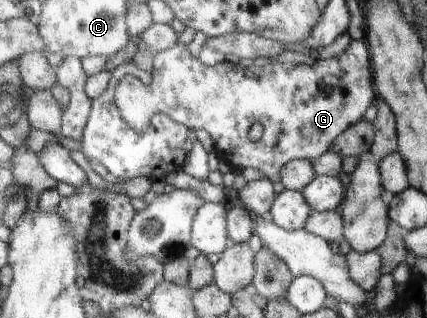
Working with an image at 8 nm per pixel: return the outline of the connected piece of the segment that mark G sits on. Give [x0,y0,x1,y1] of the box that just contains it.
[115,39,374,182]

